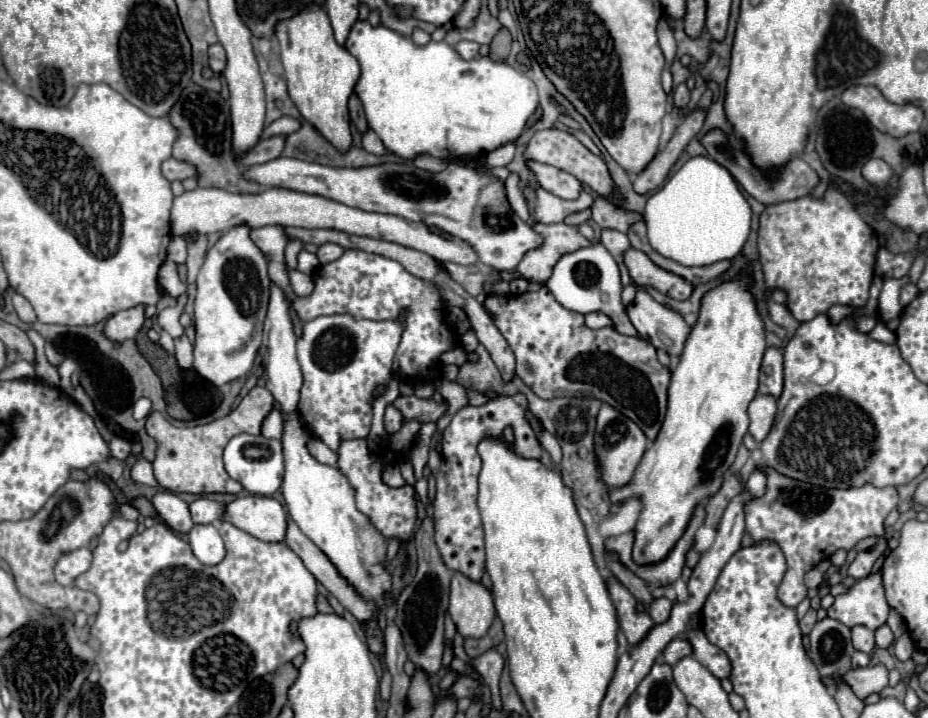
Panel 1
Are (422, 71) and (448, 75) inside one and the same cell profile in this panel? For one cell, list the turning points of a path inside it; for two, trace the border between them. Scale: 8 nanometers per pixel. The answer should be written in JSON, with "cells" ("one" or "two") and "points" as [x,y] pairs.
{"cells":"one","points":[[435,71]]}

